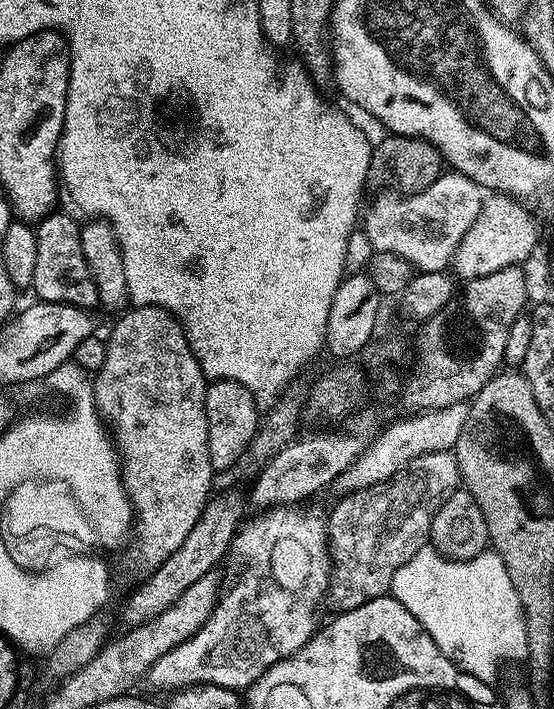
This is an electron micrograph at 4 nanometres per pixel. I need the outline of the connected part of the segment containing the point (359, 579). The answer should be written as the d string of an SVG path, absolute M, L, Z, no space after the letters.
M431 452L414 458L386 482L339 497L332 513L326 516L328 552L332 555L332 580L328 583L327 594L330 604L332 600L336 610L349 612L385 595L391 589L396 571L429 543L434 514L438 514L442 502L446 502L448 495L461 487L461 484L460 467L455 455L452 452Z

